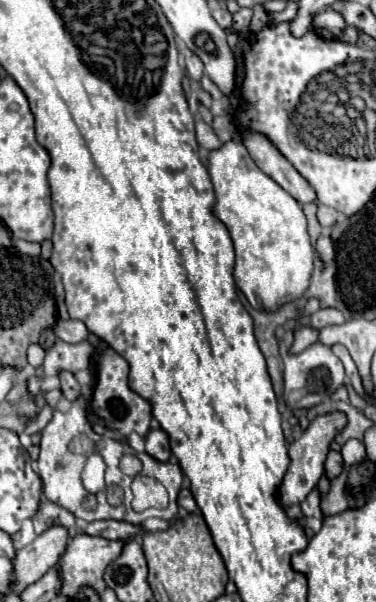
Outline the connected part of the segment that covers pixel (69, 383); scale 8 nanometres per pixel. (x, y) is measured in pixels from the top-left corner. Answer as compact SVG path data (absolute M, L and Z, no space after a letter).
M62 371L60 373L60 385L62 385L62 393L68 401L76 401L80 397L80 383L74 379L72 373Z

